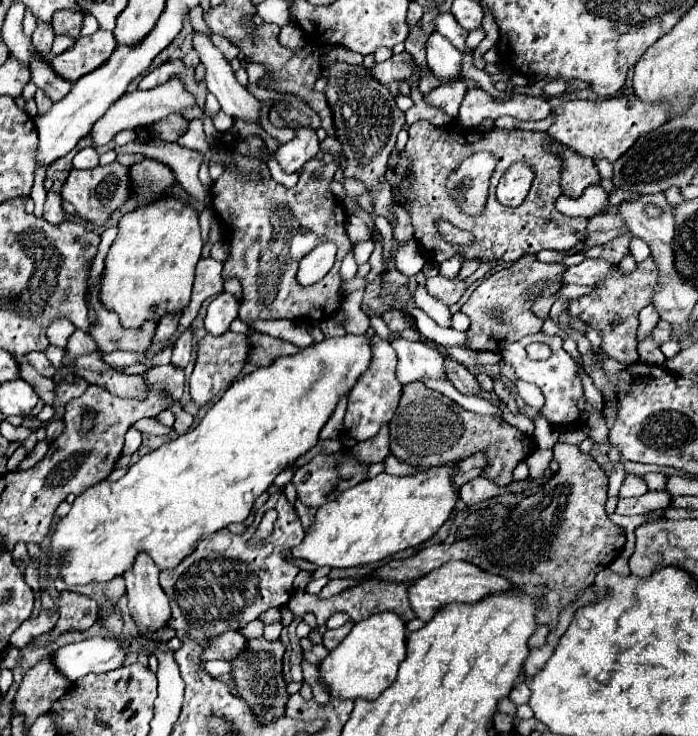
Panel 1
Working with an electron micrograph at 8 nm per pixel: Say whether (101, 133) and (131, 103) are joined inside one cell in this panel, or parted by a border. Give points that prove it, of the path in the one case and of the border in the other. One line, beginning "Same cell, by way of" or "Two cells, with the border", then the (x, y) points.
Same cell, by way of (115, 116)

